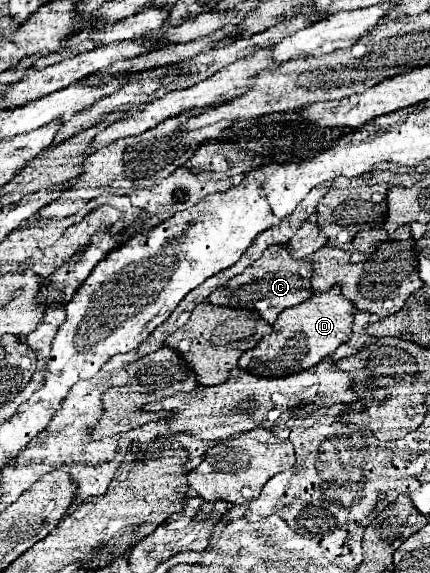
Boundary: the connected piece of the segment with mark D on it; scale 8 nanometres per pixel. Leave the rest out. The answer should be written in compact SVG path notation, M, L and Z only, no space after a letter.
M338 286L328 292L314 294L298 306L286 308L286 312L282 312L274 322L272 334L264 336L256 348L244 352L238 366L260 376L288 376L298 370L312 368L350 338L354 312L356 306L340 294Z

